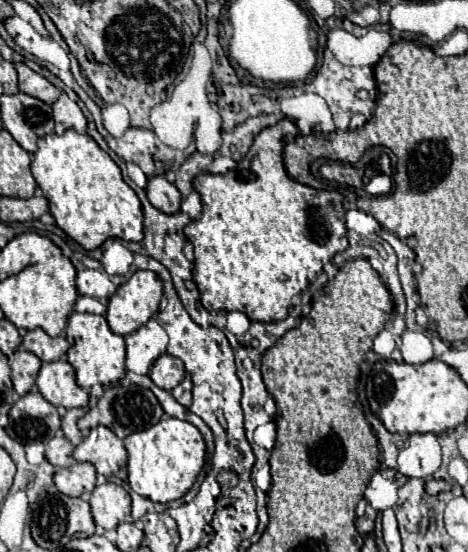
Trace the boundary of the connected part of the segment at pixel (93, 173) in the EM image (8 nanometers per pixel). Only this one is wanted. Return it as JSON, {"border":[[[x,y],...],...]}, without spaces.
{"border":[[[68,130],[62,136],[42,136],[32,160],[32,176],[48,198],[50,214],[56,224],[86,250],[96,250],[108,238],[132,242],[144,238],[144,214],[136,192],[122,180],[118,164],[94,142],[90,134]]]}

